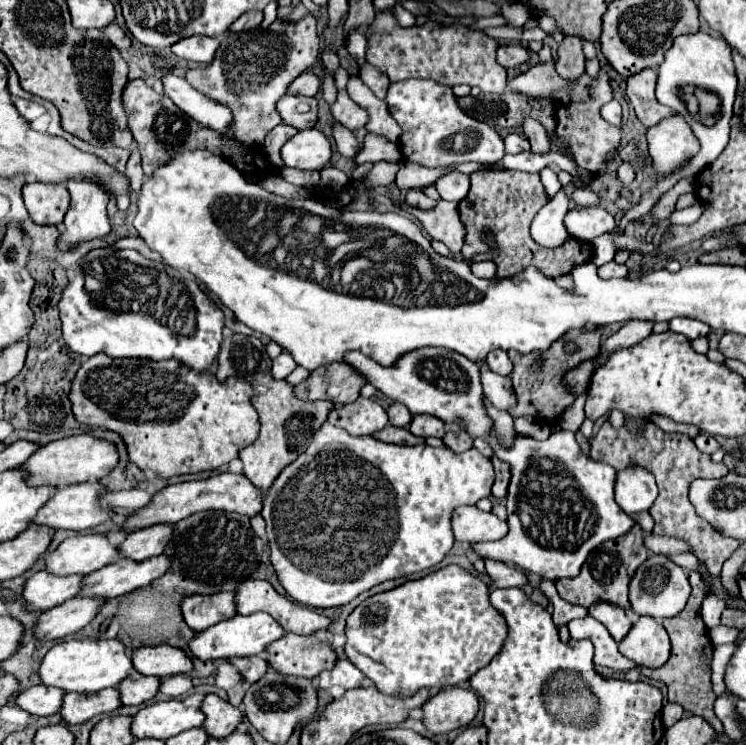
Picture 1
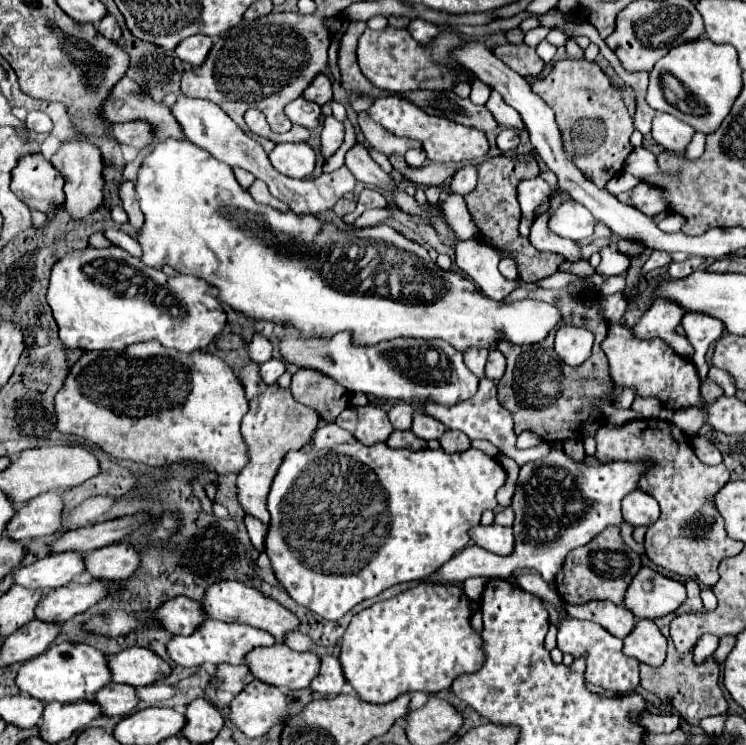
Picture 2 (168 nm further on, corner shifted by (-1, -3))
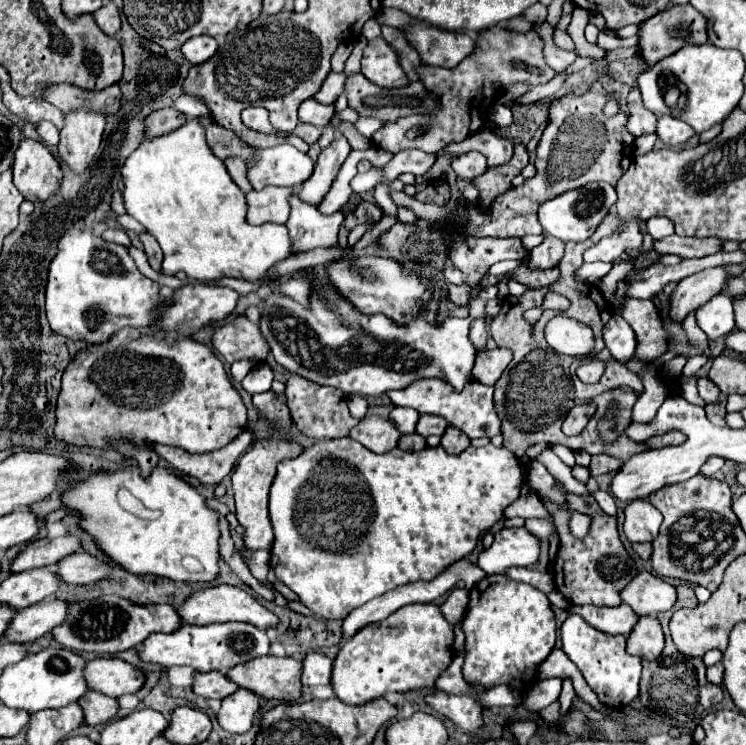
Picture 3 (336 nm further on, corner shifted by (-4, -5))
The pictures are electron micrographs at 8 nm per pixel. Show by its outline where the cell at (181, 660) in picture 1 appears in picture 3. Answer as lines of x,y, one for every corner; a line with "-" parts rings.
96,658
86,664
86,680
92,690
118,698
138,692
146,682
146,674
120,658

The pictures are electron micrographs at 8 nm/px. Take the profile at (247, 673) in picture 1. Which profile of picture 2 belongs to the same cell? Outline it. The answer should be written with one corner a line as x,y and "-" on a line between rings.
219,664
215,676
211,676
211,686
217,690
227,690
231,694
239,694
249,682
253,680
253,674
245,664
231,666
231,664

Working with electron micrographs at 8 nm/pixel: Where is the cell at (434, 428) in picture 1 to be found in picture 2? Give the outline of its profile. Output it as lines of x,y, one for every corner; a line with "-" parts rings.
415,412
415,414
413,414
411,432
413,432
415,436
419,436
419,438
423,438
423,440
433,440
433,438
441,438
441,434
443,434
445,430
447,430
447,428
445,428
439,420
435,420
435,418
427,416
427,414
421,414
421,412

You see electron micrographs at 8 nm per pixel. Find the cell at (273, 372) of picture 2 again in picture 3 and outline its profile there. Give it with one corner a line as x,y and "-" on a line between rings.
262,362
262,364
258,364
256,368
252,368
252,370
248,372
248,376
242,380
242,388
244,388
246,392
250,392
250,394
266,392
266,390
270,390
272,380
274,380
272,368
270,368
266,362

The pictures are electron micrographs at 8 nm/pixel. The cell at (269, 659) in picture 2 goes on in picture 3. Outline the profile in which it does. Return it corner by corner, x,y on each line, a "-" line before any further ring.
258,656
254,660
242,662
228,672
240,688
258,692
262,698
278,698
294,702
302,696
302,660
284,656

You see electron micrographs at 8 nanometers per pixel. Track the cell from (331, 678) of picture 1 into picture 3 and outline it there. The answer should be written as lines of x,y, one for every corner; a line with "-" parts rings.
308,654
304,658
302,668
302,684
304,686
330,686
332,680
332,660
324,654

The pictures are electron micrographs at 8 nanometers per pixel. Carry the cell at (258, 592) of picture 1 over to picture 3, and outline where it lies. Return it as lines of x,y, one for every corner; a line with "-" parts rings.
220,584
220,586
214,586
214,588
194,592
184,602
184,606
178,610
178,614
182,614
182,620
186,624
200,624
200,626
202,624
216,624
216,622
248,622
248,624
254,624
260,630
268,630
268,628
276,628
278,622
280,622
274,612
270,612
268,608
258,604
242,588
230,586
230,584

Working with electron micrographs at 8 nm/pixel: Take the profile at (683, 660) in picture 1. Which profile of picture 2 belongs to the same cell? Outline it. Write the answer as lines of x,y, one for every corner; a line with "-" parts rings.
687,580
685,582
685,588
687,588
687,600
675,610
675,614
667,614
663,618
657,618
655,624
659,626
659,630
667,636
669,640
669,648
667,648
667,658
661,666
657,668
651,668
647,664
641,664
641,686
649,692
653,692
661,702
669,704
673,708
673,712
679,712
681,718
693,726
699,726
701,718
705,716
717,716
717,714
725,714
727,712
727,702
723,698
723,692
717,684
719,680
719,666
713,662
713,658
707,658
705,664
697,666
693,662
693,652
687,652
687,654
679,654
671,642
671,636
669,636
669,622
673,616
677,614
683,614
683,612
693,612
693,610
701,610
703,608
703,602
701,602
701,588
695,580

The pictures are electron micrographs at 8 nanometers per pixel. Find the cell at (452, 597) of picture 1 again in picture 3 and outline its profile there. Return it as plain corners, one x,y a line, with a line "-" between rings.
408,604
382,622
372,622
340,648
332,686
346,704
366,704
388,692
436,688
436,678
450,666
454,656
454,626
444,618
438,604

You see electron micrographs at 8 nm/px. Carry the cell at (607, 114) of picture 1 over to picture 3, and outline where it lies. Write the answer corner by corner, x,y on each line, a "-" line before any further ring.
656,133
642,135
639,138
635,139
633,144
634,156
643,156
649,151
651,151
654,147
656,140

